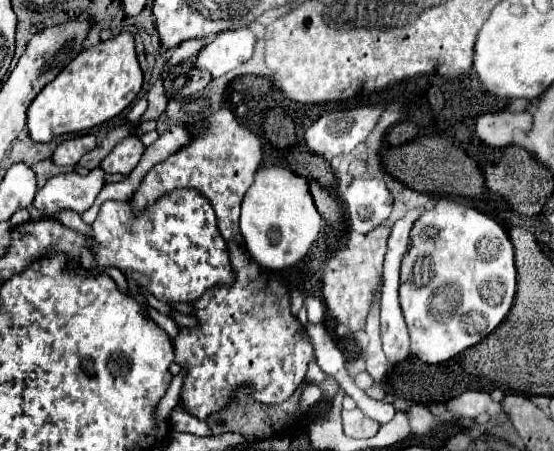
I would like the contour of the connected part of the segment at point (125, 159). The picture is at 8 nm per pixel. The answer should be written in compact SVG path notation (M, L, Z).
M128 136L128 138L120 140L112 148L112 152L100 162L100 168L106 174L122 174L122 176L126 176L140 162L142 150L144 150L142 142L136 136Z

